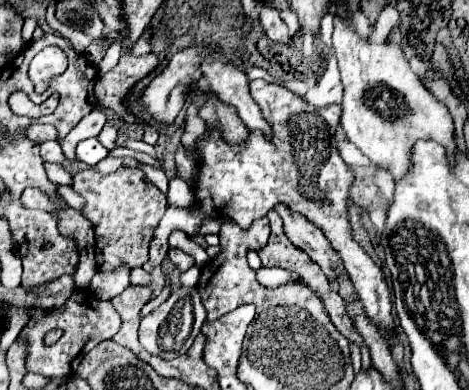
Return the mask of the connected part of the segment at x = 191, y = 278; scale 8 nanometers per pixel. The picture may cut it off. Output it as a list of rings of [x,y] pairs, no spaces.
[[[194,265],[194,267],[190,267],[186,273],[180,275],[180,287],[184,287],[184,289],[192,289],[192,287],[196,287],[198,277],[200,277],[200,269]]]

